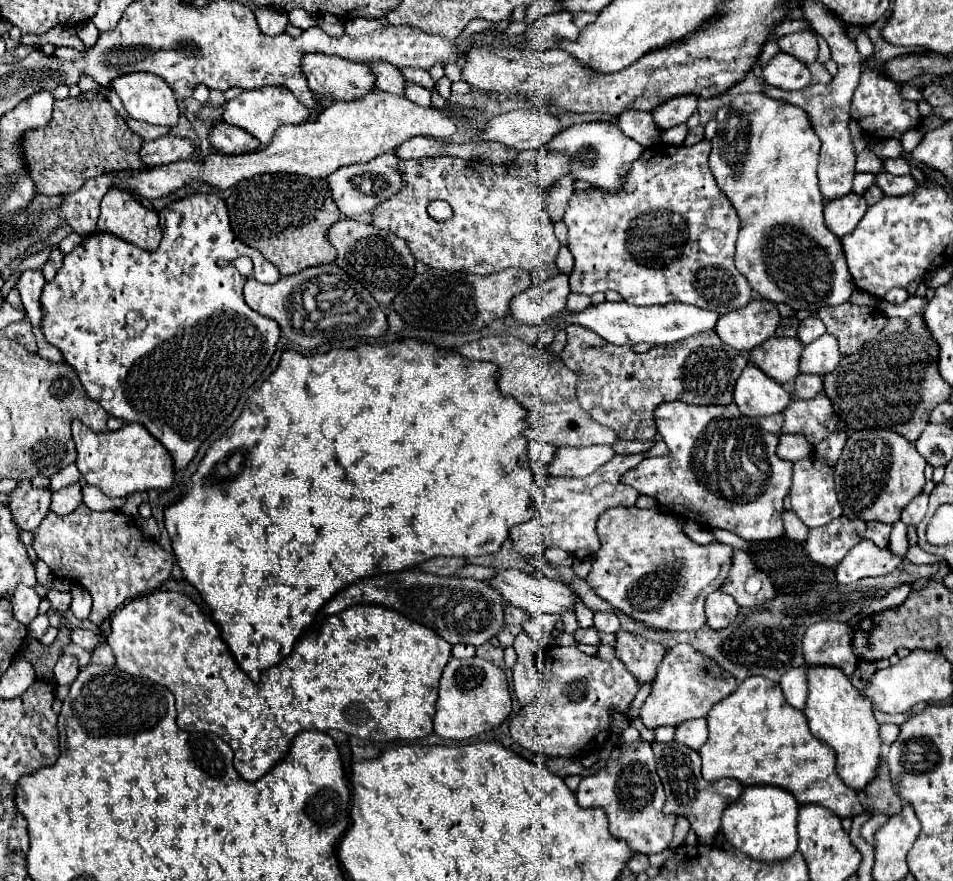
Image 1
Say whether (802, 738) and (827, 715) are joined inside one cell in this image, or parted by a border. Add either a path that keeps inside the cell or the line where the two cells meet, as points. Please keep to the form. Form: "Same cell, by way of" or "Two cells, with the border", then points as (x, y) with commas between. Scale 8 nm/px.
Two cells, with the border (803, 710), (812, 735), (834, 749), (836, 754), (836, 771), (840, 779), (857, 792)

